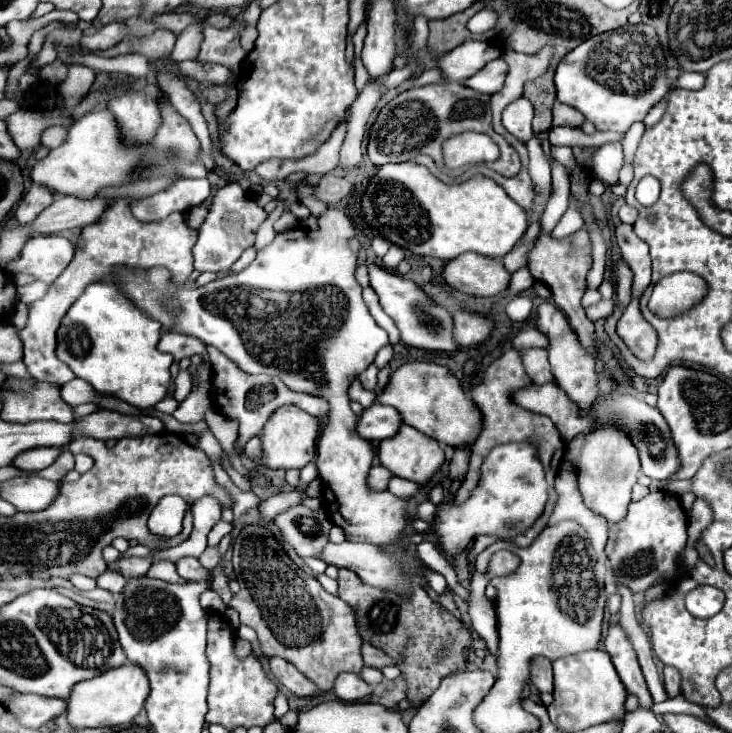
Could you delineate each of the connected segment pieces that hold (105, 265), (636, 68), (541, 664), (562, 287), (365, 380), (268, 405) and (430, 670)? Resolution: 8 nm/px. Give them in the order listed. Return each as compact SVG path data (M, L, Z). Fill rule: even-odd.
M117 198L111 208L93 224L85 226L81 230L81 236L77 240L75 258L69 264L69 268L51 284L51 290L45 298L31 304L29 310L29 322L25 330L21 332L23 338L23 362L29 370L29 374L35 380L43 382L55 382L59 386L67 384L75 378L71 368L63 364L55 354L57 344L57 330L59 324L67 312L67 308L83 294L83 288L89 286L95 280L101 280L107 276L113 266L127 266L127 268L151 268L151 266L165 266L171 270L173 280L177 284L187 282L189 274L193 272L193 246L197 242L197 230L191 228L185 222L185 216L175 212L167 216L167 220L159 222L139 222L127 208L127 198Z
M627 24L619 30L603 32L563 56L555 70L557 100L575 106L597 130L627 132L627 126L643 120L647 110L669 92L665 68L665 56L655 28L647 28L647 24ZM615 86L641 86L641 92L619 92Z
M543 656L531 660L531 682L537 686L539 692L551 692L553 688L553 670L551 662Z
M579 230L573 232L561 240L555 240L551 234L539 234L535 240L533 250L529 252L527 258L527 268L531 272L531 276L535 280L541 280L543 284L547 284L553 292L553 300L557 302L557 306L571 318L571 326L575 326L577 338L581 342L581 346L587 350L587 354L591 354L599 366L599 350L597 350L597 338L595 338L595 330L593 330L593 322L587 320L585 310L581 308L581 296L585 294L585 276L591 270L591 238L589 232ZM567 246L571 246L571 250L575 250L575 256L567 256Z
M369 364L367 370L359 374L359 380L367 390L373 390L377 386L377 374L379 374L379 368L375 364Z
M207 348L209 350L209 358L211 358L211 364L213 364L213 374L211 374L211 384L215 384L215 390L217 390L217 398L215 398L215 404L219 404L219 412L231 420L237 420L239 422L239 436L235 440L235 452L241 454L245 444L259 436L263 424L267 422L267 418L279 408L279 406L285 406L285 404L293 404L305 412L309 412L311 416L317 416L317 418L325 418L327 416L327 402L317 398L317 396L311 396L311 394L301 394L301 392L293 392L289 390L285 384L281 384L281 380L277 378L269 378L265 374L259 374L259 376L251 376L251 374L245 374L243 370L237 368L237 364L233 364L233 360L229 360L227 356L223 356L221 352L215 352L215 348Z
M341 568L339 598L355 610L361 638L397 660L397 668L407 682L407 700L413 708L421 706L437 690L443 676L449 676L451 672L463 672L467 668L467 656L473 642L471 632L447 608L431 600L421 586L415 588L415 594L411 594L409 598L401 598L379 588L363 586L355 572ZM451 644L453 658L437 660L437 652Z

